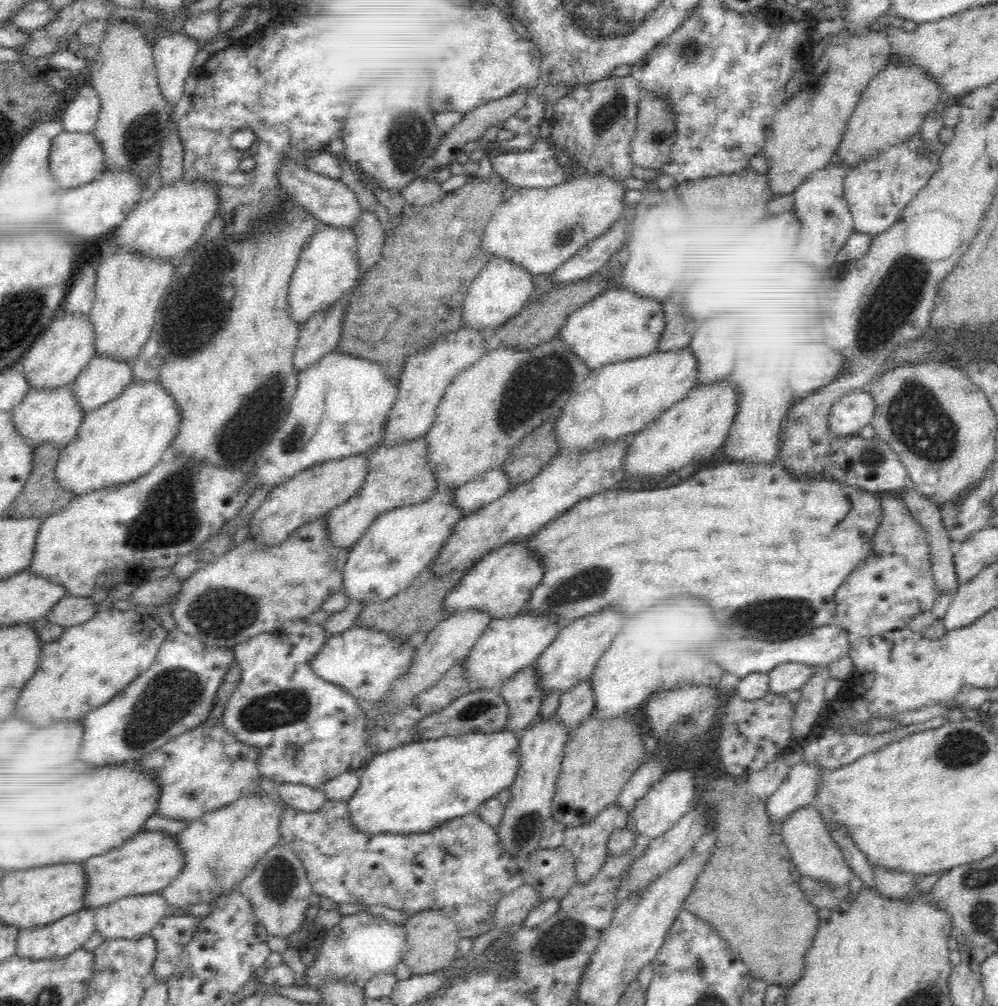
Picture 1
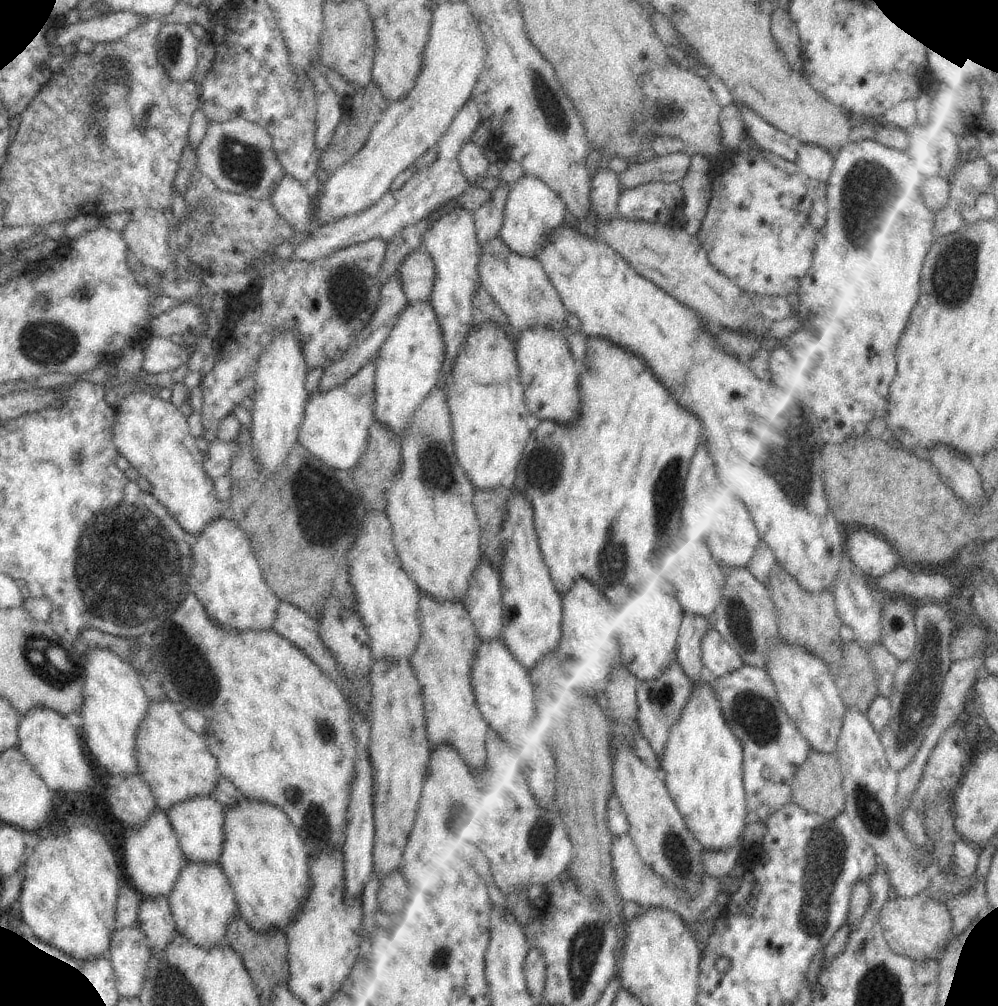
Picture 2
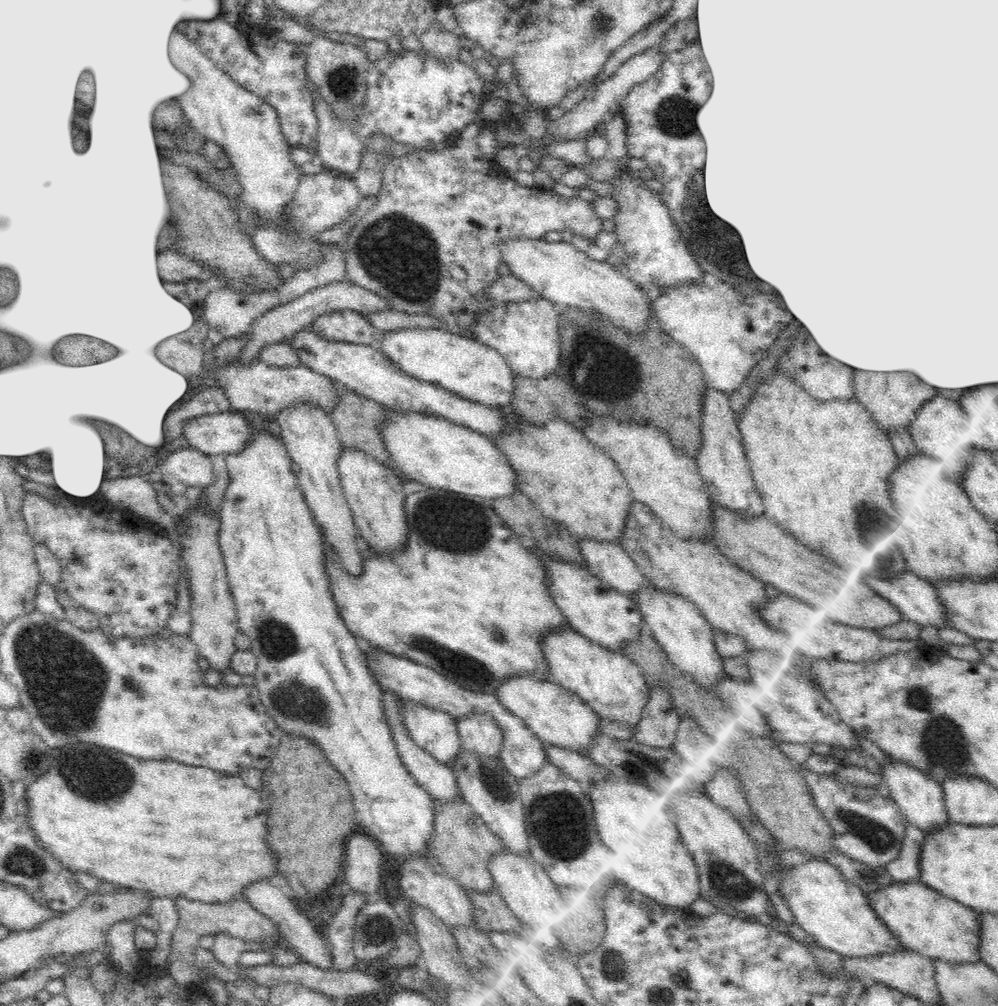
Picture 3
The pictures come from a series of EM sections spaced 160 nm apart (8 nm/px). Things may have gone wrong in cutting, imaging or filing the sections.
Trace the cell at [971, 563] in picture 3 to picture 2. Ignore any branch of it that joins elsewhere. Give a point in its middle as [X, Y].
[263, 854]

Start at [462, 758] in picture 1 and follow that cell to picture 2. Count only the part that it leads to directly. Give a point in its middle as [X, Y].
[702, 760]

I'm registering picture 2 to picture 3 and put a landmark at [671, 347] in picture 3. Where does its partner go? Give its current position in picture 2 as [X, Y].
[278, 573]

